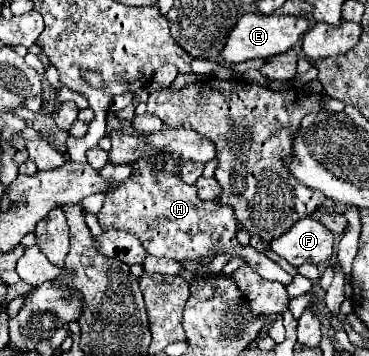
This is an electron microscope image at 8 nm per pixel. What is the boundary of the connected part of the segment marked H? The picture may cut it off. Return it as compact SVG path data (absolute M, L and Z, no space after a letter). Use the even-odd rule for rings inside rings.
M150 152L150 156L144 156L140 160L136 160L132 164L132 176L122 182L118 188L112 188L106 192L104 198L104 206L98 212L98 222L102 226L102 230L122 230L128 232L132 236L136 236L148 250L148 254L158 256L158 258L170 258L170 260L198 260L204 256L214 256L218 252L230 252L232 256L244 256L246 262L266 280L276 280L280 284L290 284L292 276L288 272L284 272L276 262L272 262L268 256L260 254L256 248L252 246L240 246L236 240L236 216L234 210L228 204L220 204L218 200L200 200L198 198L198 188L186 184L180 174L178 174L178 164L180 160L174 156L170 158L170 154L162 156L158 152Z

